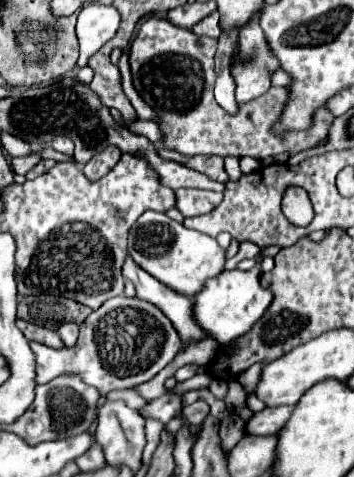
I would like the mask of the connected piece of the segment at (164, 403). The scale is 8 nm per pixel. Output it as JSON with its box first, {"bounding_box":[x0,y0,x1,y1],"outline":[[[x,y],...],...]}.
{"bounding_box":[141,392,183,424],"outline":[[[167,392],[157,400],[151,400],[145,408],[141,408],[141,414],[147,418],[157,418],[163,424],[167,424],[175,414],[183,410],[183,394]]]}

